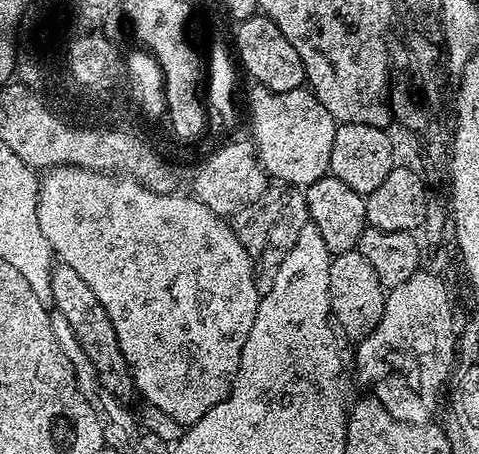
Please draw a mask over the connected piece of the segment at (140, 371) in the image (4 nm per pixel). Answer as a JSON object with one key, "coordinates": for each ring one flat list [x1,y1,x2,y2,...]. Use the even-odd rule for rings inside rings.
{"coordinates":[[53,167,44,175,39,183,39,199,36,201,37,220,40,221,41,230,48,238,58,262,69,265,69,269,76,271,85,280,85,285,93,289,97,301,105,305,105,313,109,313,109,321,113,321,113,329,117,333,117,345,121,345,127,368,135,379,136,392,140,396,144,395,147,403,157,405,161,413,169,413,169,417,173,417,173,421,178,423,190,425,205,417,209,409,217,406,231,392,231,386,239,372,241,349,245,349,249,329,253,329,253,317,257,317,257,305,261,298,257,293,249,253,245,253,241,241,237,241,230,222,224,216,214,215,200,199,190,194,187,196,183,195,184,193,153,193,130,177,90,171,84,167]]}

